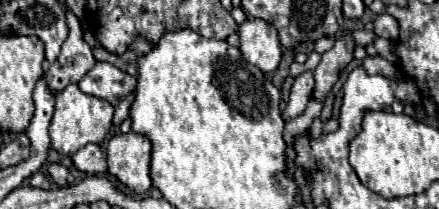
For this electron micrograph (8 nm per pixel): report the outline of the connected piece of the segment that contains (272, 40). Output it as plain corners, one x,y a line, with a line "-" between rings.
249,18
239,26
239,52
241,56
257,66
261,72
273,72
281,60
281,44
275,28
265,20

